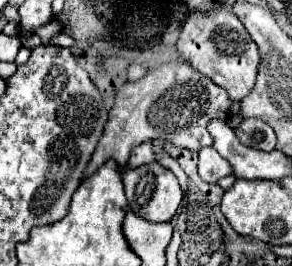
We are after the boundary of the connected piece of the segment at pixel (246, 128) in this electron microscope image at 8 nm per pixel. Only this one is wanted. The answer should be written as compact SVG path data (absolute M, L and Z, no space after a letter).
M246 118L236 128L236 136L248 148L272 152L274 146L276 146L276 134L274 134L274 130L264 120L258 120L258 118Z

